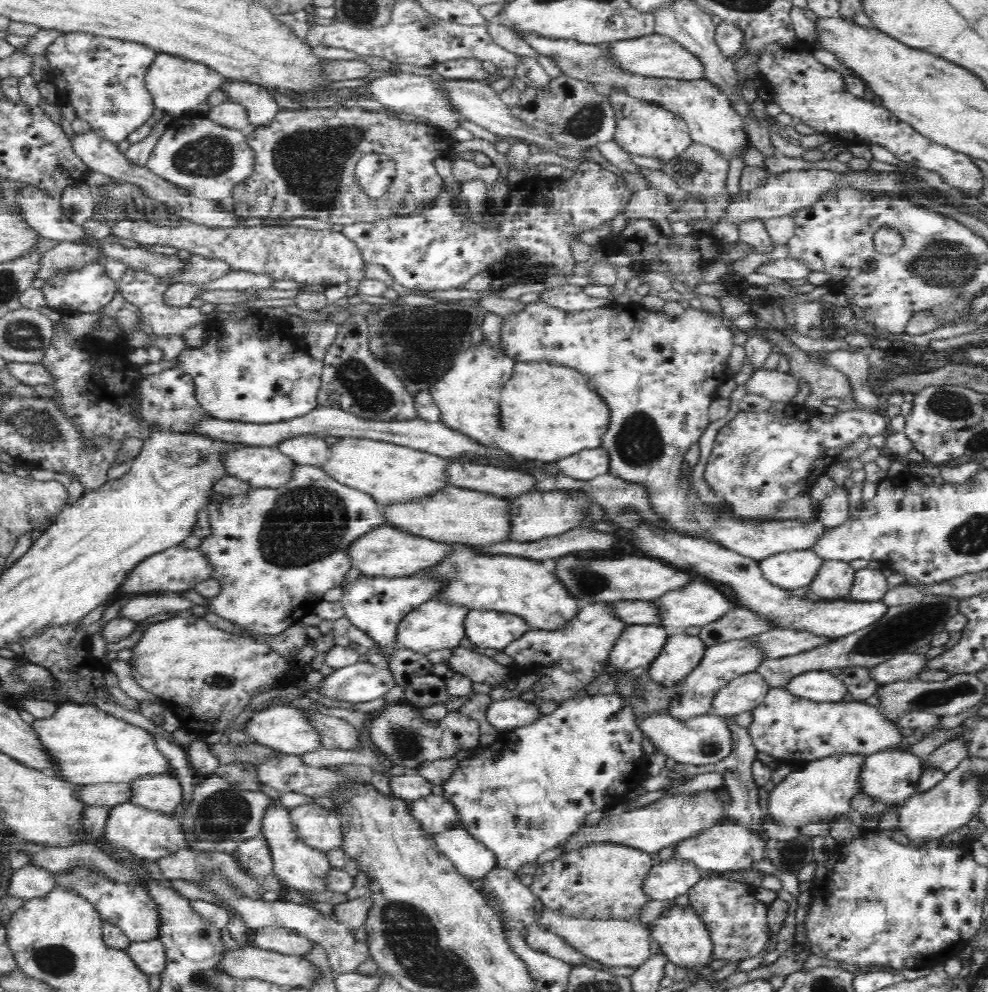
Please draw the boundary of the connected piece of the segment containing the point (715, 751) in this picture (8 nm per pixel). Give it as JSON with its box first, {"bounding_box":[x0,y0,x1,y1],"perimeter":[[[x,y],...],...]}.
{"bounding_box":[639,712,735,765],"perimeter":[[[661,712],[651,715],[644,723],[639,725],[644,736],[648,736],[656,748],[660,748],[669,758],[677,763],[692,765],[719,764],[727,760],[735,750],[735,738],[732,730],[721,716],[712,712],[705,716],[697,717],[686,723],[680,723],[670,714]]]}

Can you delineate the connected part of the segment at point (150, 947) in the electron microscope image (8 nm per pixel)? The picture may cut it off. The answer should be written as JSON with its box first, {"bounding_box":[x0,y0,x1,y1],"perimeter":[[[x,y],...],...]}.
{"bounding_box":[127,939,168,975],"perimeter":[[[159,939],[148,940],[148,942],[134,942],[127,948],[136,965],[145,973],[159,975],[166,969],[168,957]]]}

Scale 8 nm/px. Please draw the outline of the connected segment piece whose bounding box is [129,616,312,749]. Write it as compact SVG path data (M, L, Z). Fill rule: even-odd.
M191 616L187 618L175 617L167 621L158 621L148 625L141 640L132 648L134 651L130 664L135 680L147 691L154 693L165 708L173 714L176 721L183 727L187 738L205 737L209 734L224 734L228 744L235 749L242 749L247 745L257 743L257 738L248 733L248 722L238 722L238 716L246 712L246 708L262 694L272 692L288 686L304 682L312 670L308 670L308 663L300 660L286 660L278 650L270 644L259 642L251 636L238 636L226 632L222 628L212 626L204 617Z

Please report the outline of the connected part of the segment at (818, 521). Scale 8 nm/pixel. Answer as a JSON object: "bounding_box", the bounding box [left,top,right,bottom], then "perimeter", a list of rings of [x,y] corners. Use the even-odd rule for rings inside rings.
{"bounding_box":[502,302,831,562],"perimeter":[[[534,302],[526,305],[522,311],[506,316],[506,326],[504,326],[503,335],[504,345],[502,348],[508,356],[516,359],[516,361],[556,361],[556,363],[572,365],[572,367],[576,367],[580,369],[580,371],[586,373],[586,375],[590,377],[591,386],[606,399],[606,403],[608,403],[610,411],[612,411],[610,426],[608,426],[608,430],[606,434],[604,434],[602,440],[602,445],[604,445],[604,447],[608,449],[608,453],[610,453],[609,472],[615,474],[615,476],[618,476],[619,478],[624,478],[625,480],[630,480],[632,482],[640,482],[641,484],[646,484],[650,487],[650,491],[652,491],[650,497],[652,497],[652,503],[654,503],[654,511],[656,511],[662,518],[666,518],[665,522],[669,522],[672,526],[678,528],[678,530],[684,530],[684,532],[686,532],[698,529],[708,529],[708,531],[710,531],[710,537],[712,537],[716,543],[720,543],[744,556],[756,559],[759,562],[763,558],[776,554],[777,552],[813,549],[816,547],[816,544],[828,534],[831,528],[828,527],[823,516],[818,516],[814,519],[784,519],[764,524],[744,524],[743,522],[737,522],[734,518],[720,513],[716,508],[714,508],[713,511],[710,511],[706,505],[700,503],[691,484],[680,478],[679,469],[687,450],[690,450],[692,444],[698,443],[698,439],[709,424],[707,416],[711,402],[718,398],[717,393],[720,390],[720,386],[732,380],[732,376],[728,372],[728,360],[730,360],[730,354],[732,354],[732,350],[734,350],[735,334],[735,327],[733,327],[721,314],[711,313],[704,309],[693,308],[691,306],[680,316],[670,318],[666,316],[664,312],[650,310],[647,306],[638,302],[626,304],[622,304],[622,302],[609,303],[602,308],[586,310],[584,312],[566,312],[564,310],[552,308],[551,306],[548,307],[547,304],[542,304],[541,302]]]}

